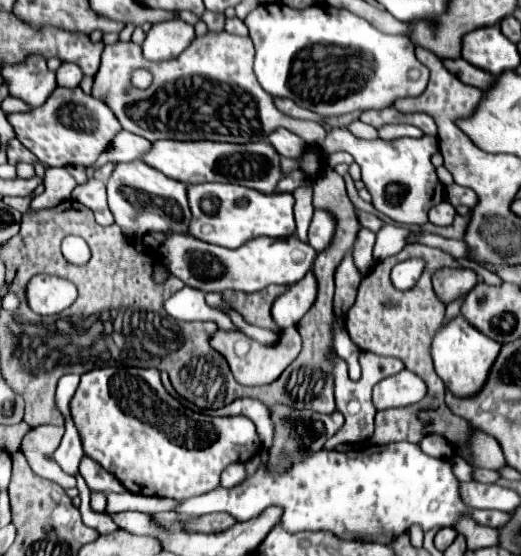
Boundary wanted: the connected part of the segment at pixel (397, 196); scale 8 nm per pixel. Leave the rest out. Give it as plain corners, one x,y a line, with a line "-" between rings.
347,128
333,130
327,134
323,148
331,152
345,150
355,162
361,166
365,188
371,194
373,206
401,224
425,224
427,212
431,206
445,198
445,186
439,182
435,174
435,166
431,164
431,156
439,150
437,138
421,136
421,138
399,138
391,142
383,140
361,140
355,138

